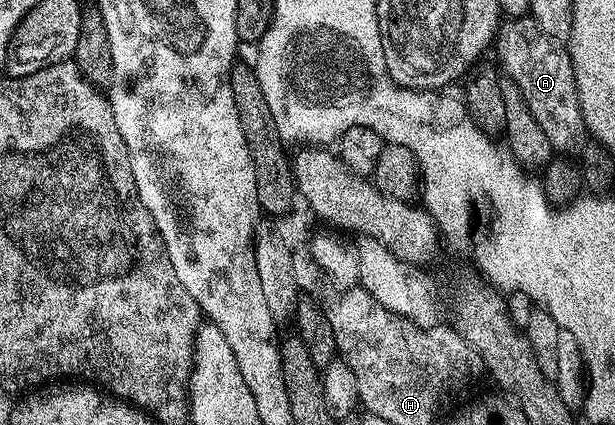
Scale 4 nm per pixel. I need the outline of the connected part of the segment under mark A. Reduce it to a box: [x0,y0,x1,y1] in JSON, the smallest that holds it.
[495,16,587,156]

